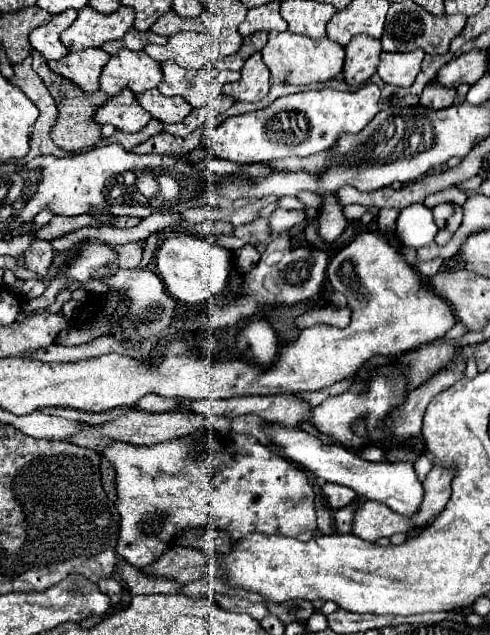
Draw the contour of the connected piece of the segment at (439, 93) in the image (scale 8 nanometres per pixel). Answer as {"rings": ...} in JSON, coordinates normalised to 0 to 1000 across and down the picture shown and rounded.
{"rings":[[[880,126],[867,135],[855,164],[871,167],[871,170],[900,173],[900,170],[916,170],[929,161],[929,151],[933,151],[929,139],[912,139],[912,135],[900,135],[892,126]]]}

